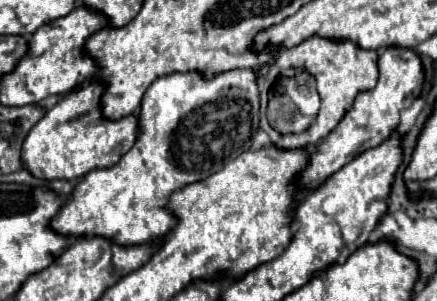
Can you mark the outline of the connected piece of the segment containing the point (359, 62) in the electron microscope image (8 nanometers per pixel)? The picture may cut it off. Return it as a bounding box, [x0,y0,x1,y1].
[260,38,378,150]

